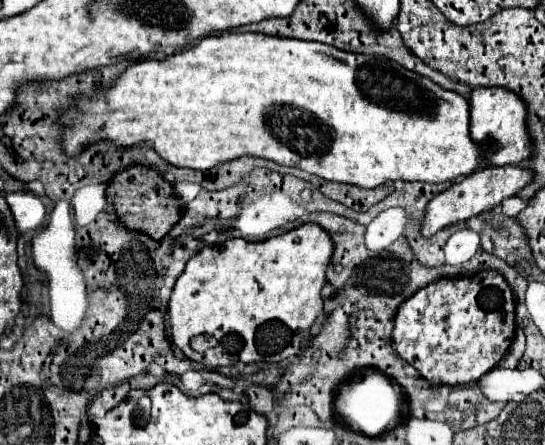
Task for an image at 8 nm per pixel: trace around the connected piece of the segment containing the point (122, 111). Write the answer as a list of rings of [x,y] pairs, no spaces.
[[[221,33],[221,35],[211,35],[205,37],[199,45],[177,51],[165,59],[143,59],[135,65],[131,65],[117,81],[113,87],[109,87],[99,99],[79,99],[77,105],[71,107],[67,117],[63,117],[65,125],[65,149],[67,155],[75,155],[85,147],[87,143],[95,143],[99,139],[111,139],[119,147],[131,147],[145,143],[153,147],[167,163],[175,167],[189,167],[189,169],[199,169],[207,171],[223,161],[241,157],[241,155],[255,155],[263,159],[271,159],[281,165],[289,167],[299,167],[307,173],[313,173],[321,179],[327,181],[339,181],[339,183],[349,183],[357,185],[363,189],[371,189],[377,185],[383,185],[387,181],[421,181],[421,183],[445,183],[445,181],[455,181],[461,175],[471,175],[477,171],[481,165],[487,163],[487,145],[479,145],[471,139],[469,135],[469,117],[471,117],[471,107],[469,99],[465,99],[459,93],[451,93],[435,83],[431,79],[415,75],[413,71],[407,71],[399,63],[375,55],[361,55],[361,53],[347,53],[341,49],[335,49],[325,43],[315,43],[315,41],[299,41],[299,39],[275,39],[267,35],[255,35],[255,33]]]

